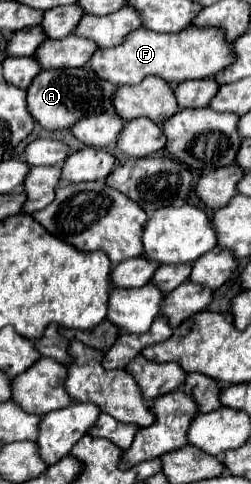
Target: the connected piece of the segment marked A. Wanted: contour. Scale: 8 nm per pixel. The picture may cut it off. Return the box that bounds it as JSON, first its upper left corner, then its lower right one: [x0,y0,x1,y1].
[28,67,116,129]

